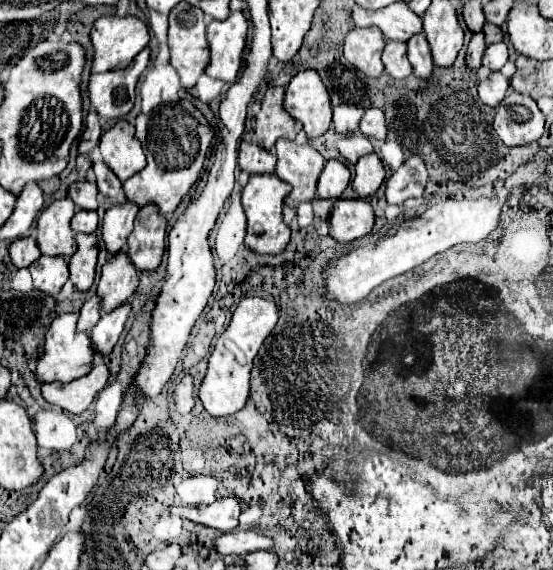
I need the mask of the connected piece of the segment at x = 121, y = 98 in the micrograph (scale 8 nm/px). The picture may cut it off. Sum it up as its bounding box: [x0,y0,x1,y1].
[89,46,151,120]

